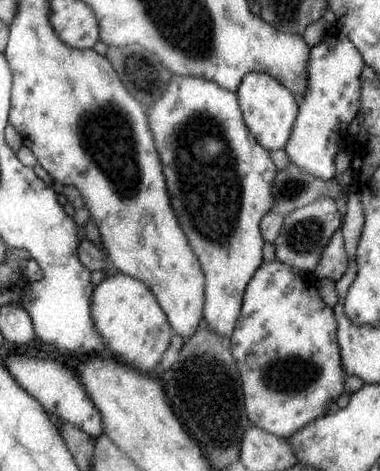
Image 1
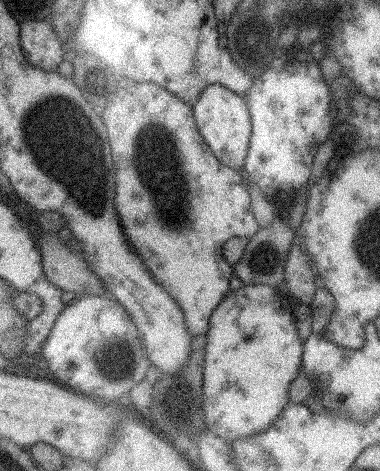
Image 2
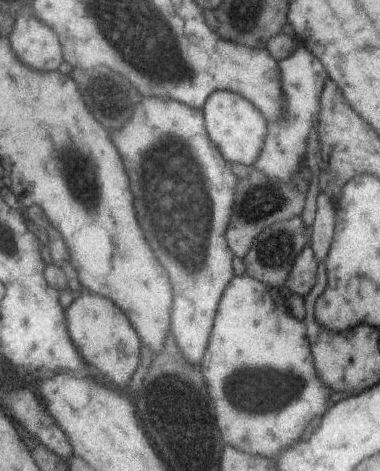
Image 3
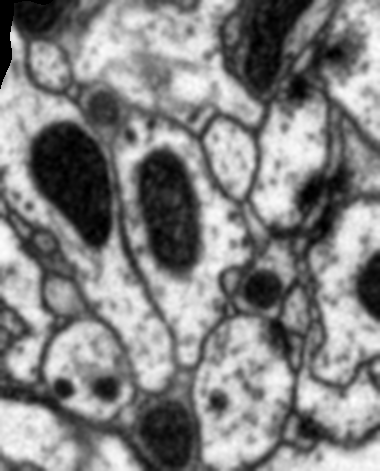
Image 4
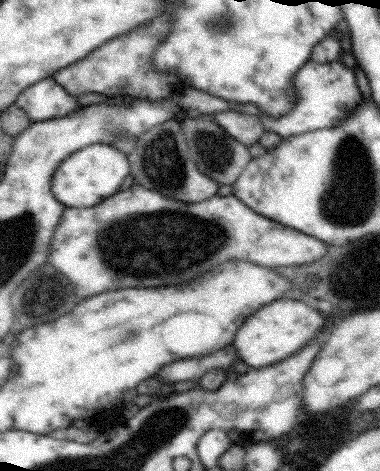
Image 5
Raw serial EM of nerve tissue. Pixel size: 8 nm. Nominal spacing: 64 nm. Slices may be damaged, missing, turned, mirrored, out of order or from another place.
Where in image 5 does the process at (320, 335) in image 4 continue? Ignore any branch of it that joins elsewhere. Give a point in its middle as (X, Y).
(326, 93)

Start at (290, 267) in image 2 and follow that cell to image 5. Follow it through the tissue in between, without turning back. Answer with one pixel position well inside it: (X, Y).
(247, 127)

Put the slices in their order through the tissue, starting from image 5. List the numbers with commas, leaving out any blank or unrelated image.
5, 3, 1, 4, 2

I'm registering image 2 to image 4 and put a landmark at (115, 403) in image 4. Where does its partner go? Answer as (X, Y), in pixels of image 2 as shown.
(125, 378)

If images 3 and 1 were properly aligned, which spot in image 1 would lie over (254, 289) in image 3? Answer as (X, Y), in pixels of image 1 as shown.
(285, 273)

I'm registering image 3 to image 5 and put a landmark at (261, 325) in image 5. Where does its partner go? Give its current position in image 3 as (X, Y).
(110, 317)

